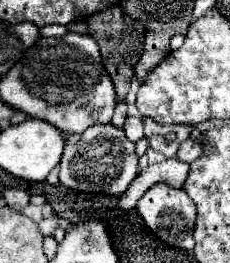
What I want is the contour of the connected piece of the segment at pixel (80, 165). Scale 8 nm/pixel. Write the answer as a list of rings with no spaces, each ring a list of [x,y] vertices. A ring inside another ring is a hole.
[[[109,123],[101,127],[89,127],[83,135],[71,135],[65,141],[59,167],[59,179],[65,187],[81,193],[119,197],[139,173],[139,155],[135,153],[135,143],[125,137],[125,131]]]

